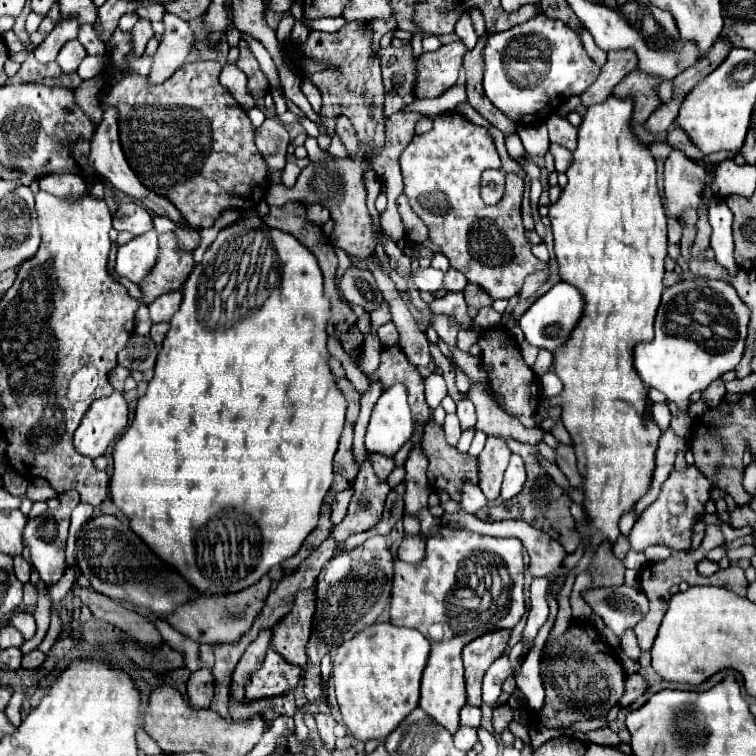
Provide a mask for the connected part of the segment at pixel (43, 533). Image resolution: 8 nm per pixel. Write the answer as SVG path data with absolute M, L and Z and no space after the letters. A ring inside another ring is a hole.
M70 490L70 492L60 494L60 502L62 502L62 506L58 510L48 510L48 512L44 512L44 516L30 518L26 524L26 530L24 530L24 540L30 548L32 564L40 574L40 582L46 586L54 586L66 570L64 550L66 550L66 538L68 538L68 526L70 526L70 512L80 502L78 492Z

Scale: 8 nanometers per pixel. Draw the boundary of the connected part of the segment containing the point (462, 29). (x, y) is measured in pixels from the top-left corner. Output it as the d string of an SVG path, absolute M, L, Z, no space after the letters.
M468 12L460 16L460 20L456 22L456 30L454 32L460 36L460 40L464 40L468 44L468 50L472 50L476 46L478 36L476 36L476 30L472 26L472 20L470 20L470 14Z

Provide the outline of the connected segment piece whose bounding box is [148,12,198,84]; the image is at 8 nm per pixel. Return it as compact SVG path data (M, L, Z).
M174 14L164 16L162 20L166 24L166 34L162 36L162 42L158 46L158 52L154 54L154 64L148 74L150 82L160 84L166 78L170 78L188 58L190 50L196 46L196 32L190 28L190 24Z

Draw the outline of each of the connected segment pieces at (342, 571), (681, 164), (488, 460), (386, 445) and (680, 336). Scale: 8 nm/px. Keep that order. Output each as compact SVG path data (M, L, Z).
M382 536L366 540L358 550L344 554L346 566L340 566L340 554L330 560L318 580L316 580L316 614L312 620L312 634L306 644L308 666L304 672L304 694L310 702L322 698L322 676L320 676L320 660L324 654L332 652L340 640L352 638L364 626L374 624L384 608L390 602L390 588L394 578L394 556L386 546Z
M672 150L664 162L664 198L668 216L680 218L688 208L698 208L698 198L706 184L706 172L682 150Z
M488 436L484 450L478 456L478 472L480 472L480 490L488 500L496 500L500 494L502 474L508 466L510 450L506 446L506 438Z
M394 384L376 402L364 444L370 452L394 456L412 438L412 432L414 422L408 406L408 390L404 384Z
M708 278L682 280L664 292L654 338L648 344L636 344L634 368L648 388L660 390L666 400L688 412L694 392L706 390L710 382L736 368L744 352L748 322L750 310L730 284Z

